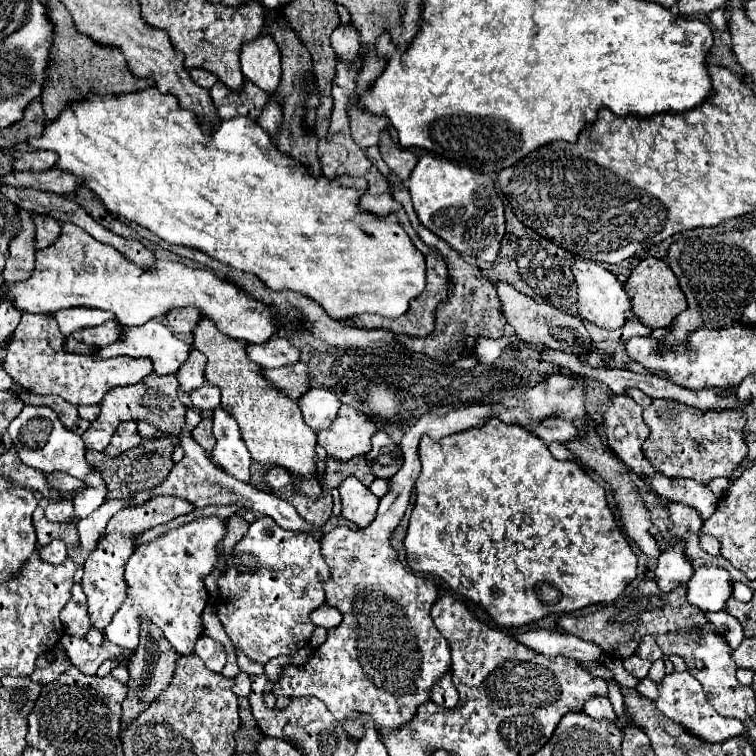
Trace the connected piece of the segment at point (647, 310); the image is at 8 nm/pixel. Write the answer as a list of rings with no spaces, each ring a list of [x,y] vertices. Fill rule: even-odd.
[[[646,257],[638,263],[638,267],[630,273],[626,285],[624,285],[628,297],[632,299],[632,311],[634,315],[650,329],[670,327],[670,323],[676,319],[678,313],[686,309],[686,297],[682,289],[678,287],[676,275],[668,269],[668,265],[660,259]]]

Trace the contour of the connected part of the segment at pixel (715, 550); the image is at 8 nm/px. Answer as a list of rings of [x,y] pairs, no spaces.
[[[702,535],[702,537],[700,537],[700,547],[702,547],[702,551],[706,551],[708,555],[714,555],[714,557],[720,555],[720,545],[718,545],[716,537]]]

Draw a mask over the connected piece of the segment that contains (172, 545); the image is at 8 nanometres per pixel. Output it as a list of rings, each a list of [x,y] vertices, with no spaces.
[[[218,517],[190,521],[148,545],[136,547],[126,563],[126,585],[128,595],[120,611],[112,617],[110,625],[102,629],[102,635],[126,649],[134,651],[139,645],[141,618],[146,618],[162,629],[164,636],[180,655],[188,655],[194,643],[202,635],[202,611],[208,601],[204,577],[216,565],[216,545],[226,535],[226,523]]]

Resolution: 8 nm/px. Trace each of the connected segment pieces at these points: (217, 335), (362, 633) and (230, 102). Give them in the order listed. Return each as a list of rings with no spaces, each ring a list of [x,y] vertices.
[[[200,317],[194,329],[194,349],[206,355],[206,379],[220,387],[222,391],[222,409],[228,411],[240,425],[242,437],[254,461],[264,465],[280,465],[286,467],[296,477],[296,487],[318,499],[320,485],[316,479],[316,433],[308,429],[302,419],[302,411],[296,401],[286,397],[278,387],[270,385],[266,377],[262,377],[262,367],[254,365],[254,361],[246,359],[248,343],[232,339],[216,329],[216,325],[208,317]]]
[[[550,375],[546,381],[530,389],[526,399],[505,397],[496,405],[470,405],[464,409],[454,409],[446,415],[424,413],[400,441],[404,465],[394,477],[390,477],[390,493],[380,499],[378,515],[372,525],[364,529],[350,529],[344,525],[322,535],[322,555],[330,567],[330,577],[326,583],[322,583],[326,603],[340,609],[342,623],[328,631],[326,643],[316,649],[306,665],[296,671],[294,665],[282,667],[280,679],[274,683],[272,693],[276,697],[292,699],[304,695],[318,697],[328,705],[328,711],[342,723],[342,729],[352,739],[364,737],[363,721],[352,718],[352,713],[370,715],[378,735],[394,733],[406,725],[406,721],[412,721],[418,705],[430,701],[430,689],[450,671],[452,663],[450,647],[430,617],[430,609],[438,599],[436,581],[432,577],[410,573],[390,545],[390,535],[408,509],[410,493],[420,473],[420,437],[428,435],[430,439],[438,441],[470,427],[482,427],[490,417],[496,415],[496,409],[500,406],[503,407],[498,411],[498,417],[504,423],[518,423],[522,427],[526,427],[530,421],[542,421],[550,415],[574,421],[576,417],[586,415],[584,399],[586,395],[580,383],[564,375]]]
[[[216,81],[216,85],[210,87],[210,97],[220,119],[232,119],[238,115],[258,119],[264,105],[268,105],[270,101],[270,95],[262,93],[262,89],[258,89],[250,81],[244,83],[242,93],[234,93],[226,85]]]

